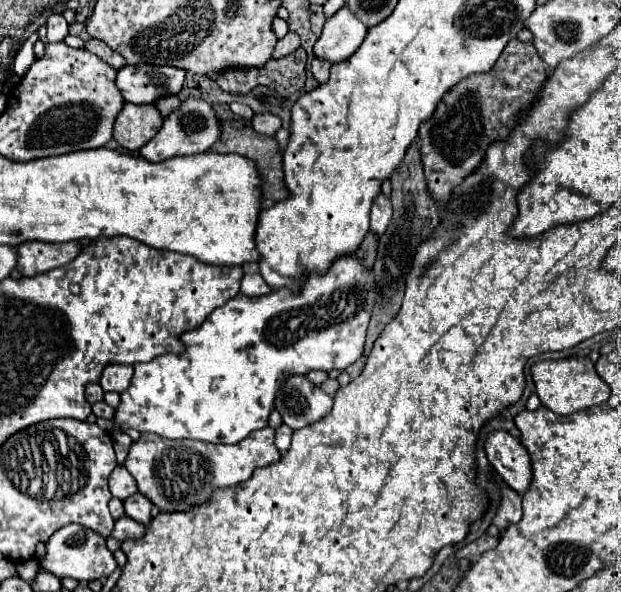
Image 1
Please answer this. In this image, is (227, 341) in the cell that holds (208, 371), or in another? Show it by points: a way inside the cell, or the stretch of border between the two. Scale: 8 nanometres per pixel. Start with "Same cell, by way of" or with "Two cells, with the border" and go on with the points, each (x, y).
Same cell, by way of (213, 356)

